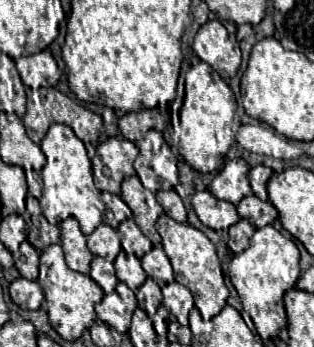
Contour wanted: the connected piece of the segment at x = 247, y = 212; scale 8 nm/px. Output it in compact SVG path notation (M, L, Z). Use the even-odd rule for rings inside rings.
M245 196L239 204L237 204L237 212L241 218L249 220L253 226L261 228L271 224L277 218L277 210L271 202L263 202L257 196Z

